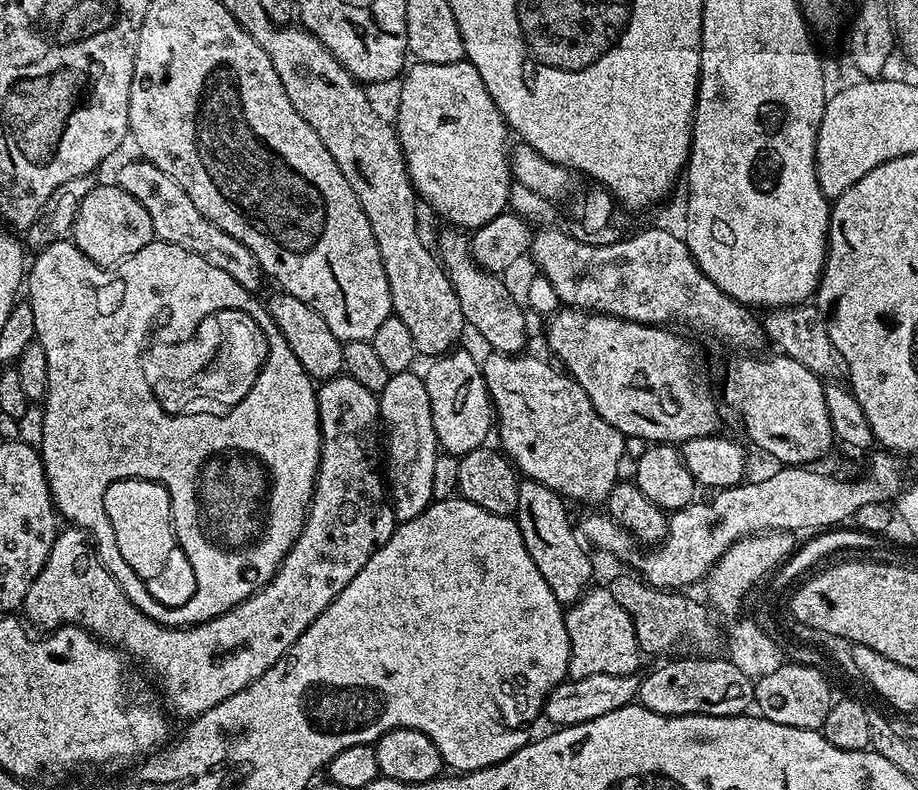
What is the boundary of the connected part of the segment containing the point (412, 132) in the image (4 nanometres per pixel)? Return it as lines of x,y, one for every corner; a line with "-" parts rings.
467,59
453,64
413,65
402,76
401,102
394,123
412,187
423,203
425,200
442,219
449,220
449,225
460,230
481,228
509,207
509,187
514,180
508,148
510,129
498,106
494,106
478,70

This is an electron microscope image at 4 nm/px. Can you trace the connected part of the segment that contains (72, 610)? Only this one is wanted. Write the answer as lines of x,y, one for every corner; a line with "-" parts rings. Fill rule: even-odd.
341,374
319,385
316,404
320,407
320,469
316,472
316,489
312,492
308,517
298,538
292,543
292,549
284,556
279,570
273,574
272,581
249,600
244,600
221,616
215,616
213,620
207,620
205,624
169,628
167,624
160,624
142,614
142,610
138,610
138,606
126,598
122,586
96,555
96,549
85,530
68,526
65,532
63,529
57,535
38,578
34,578
26,594
22,605
23,619
29,625
41,624
44,630
65,626
85,628
97,640
103,640
121,653
141,660
148,667
149,674
156,679
164,695
163,703
173,717
195,718
201,712
218,706
226,698
249,688
254,681
262,678
262,674
266,674
266,670
270,670
270,666
288,655
296,639
336,601
336,596
346,590
358,570
370,562
373,553
392,537
398,527
396,513
392,510
386,491
386,480
382,475
382,421
377,393
366,390
366,386

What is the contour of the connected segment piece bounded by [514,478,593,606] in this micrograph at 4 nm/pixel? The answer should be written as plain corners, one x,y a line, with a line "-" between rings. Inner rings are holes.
527,478
520,480
514,519
520,527
522,542
526,542
526,550
530,550
534,566
538,566
538,574
546,578
546,586
550,586
554,598
561,606
571,606
593,583
592,560
584,553
585,545
574,524
568,521
568,512
564,507
565,501
546,485

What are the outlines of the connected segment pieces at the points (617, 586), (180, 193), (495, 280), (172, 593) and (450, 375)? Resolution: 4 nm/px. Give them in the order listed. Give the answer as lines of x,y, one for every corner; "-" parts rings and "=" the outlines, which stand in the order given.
639,575
616,576
612,581
607,581
610,594
614,594
614,602
630,614
630,622
634,622
634,634
638,638
638,646
641,653
648,652
652,658
658,658
661,649
669,649
677,645
683,645
687,636
692,639
692,644
697,648
697,653
704,654
712,644
712,624
704,613
700,604
695,604
690,597
684,596
680,590
665,590
653,588
=
135,159
129,164
122,165
117,170
114,180
119,188
126,190
126,194
138,198
138,202
146,206
146,214
150,214
155,239
164,240
174,246
182,246
182,250
190,250
198,254
198,258
206,258
210,266
226,270
226,274
230,274
230,278
234,278
234,282
241,284
247,292
259,293
259,288
266,283
266,277
264,271
260,269
258,258
254,258
254,254
250,254
250,250
246,250
246,246
242,246
238,238
226,234
226,230
214,226
214,222
207,220
202,210
198,210
198,206
190,202
190,194
186,194
186,190
182,190
178,182
174,182
174,178
162,174
158,166
154,166
146,159
=
452,228
447,230
448,232
441,236
438,246
436,245
436,250
455,288
455,293
458,294
465,323
477,335
486,338
493,351
504,355
519,355
525,349
523,347
528,332
523,305
520,302
520,305
518,304
513,294
501,281
503,280
501,277
485,271
476,263
471,254
471,243
461,231
=
115,480
104,492
104,509
110,518
112,538
122,558
138,574
159,604
177,608
194,594
194,570
176,540
170,494
153,480
=
457,347
455,350
446,352
442,356
435,357
431,361
428,372
423,373
426,394
430,394
430,410
434,418
434,430
436,431
437,445
445,453
457,458
464,456
470,450
481,447
488,436
488,431
494,428
494,409
492,397
488,394
488,387
484,381
484,370
481,361
470,358
466,350

